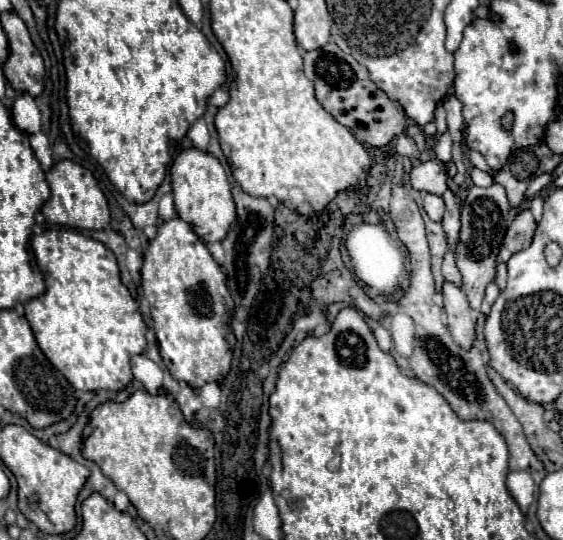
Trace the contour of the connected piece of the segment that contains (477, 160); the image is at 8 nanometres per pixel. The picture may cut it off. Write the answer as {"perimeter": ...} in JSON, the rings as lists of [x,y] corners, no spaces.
{"perimeter":[[[469,150],[469,152],[467,152],[467,156],[469,156],[469,160],[471,160],[471,164],[473,164],[475,168],[479,168],[479,170],[483,170],[483,172],[487,172],[487,174],[493,174],[493,170],[489,168],[489,164],[485,162],[485,158],[483,158],[479,152]]]}

